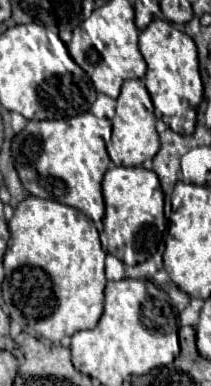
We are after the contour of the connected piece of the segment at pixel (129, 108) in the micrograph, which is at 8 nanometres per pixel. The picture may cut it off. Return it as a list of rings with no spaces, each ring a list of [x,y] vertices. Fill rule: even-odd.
[[[127,80],[123,83],[116,104],[116,116],[112,118],[112,135],[108,154],[116,166],[138,166],[150,160],[160,150],[156,132],[156,118],[150,94],[141,80]]]

